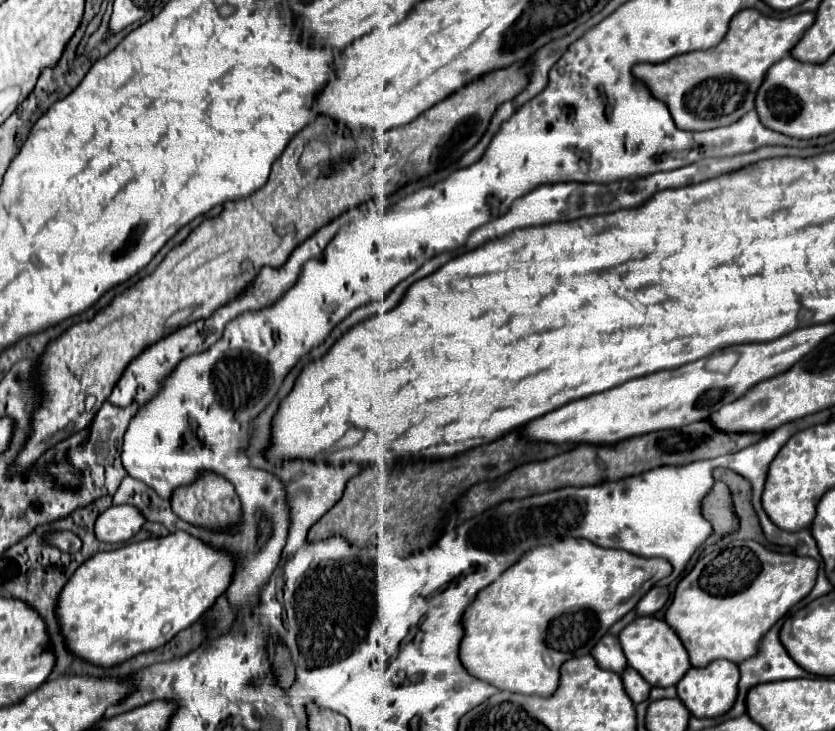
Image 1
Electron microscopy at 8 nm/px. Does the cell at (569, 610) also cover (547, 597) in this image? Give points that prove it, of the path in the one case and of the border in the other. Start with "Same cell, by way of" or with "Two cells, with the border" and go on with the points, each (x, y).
Same cell, by way of (554, 610)

